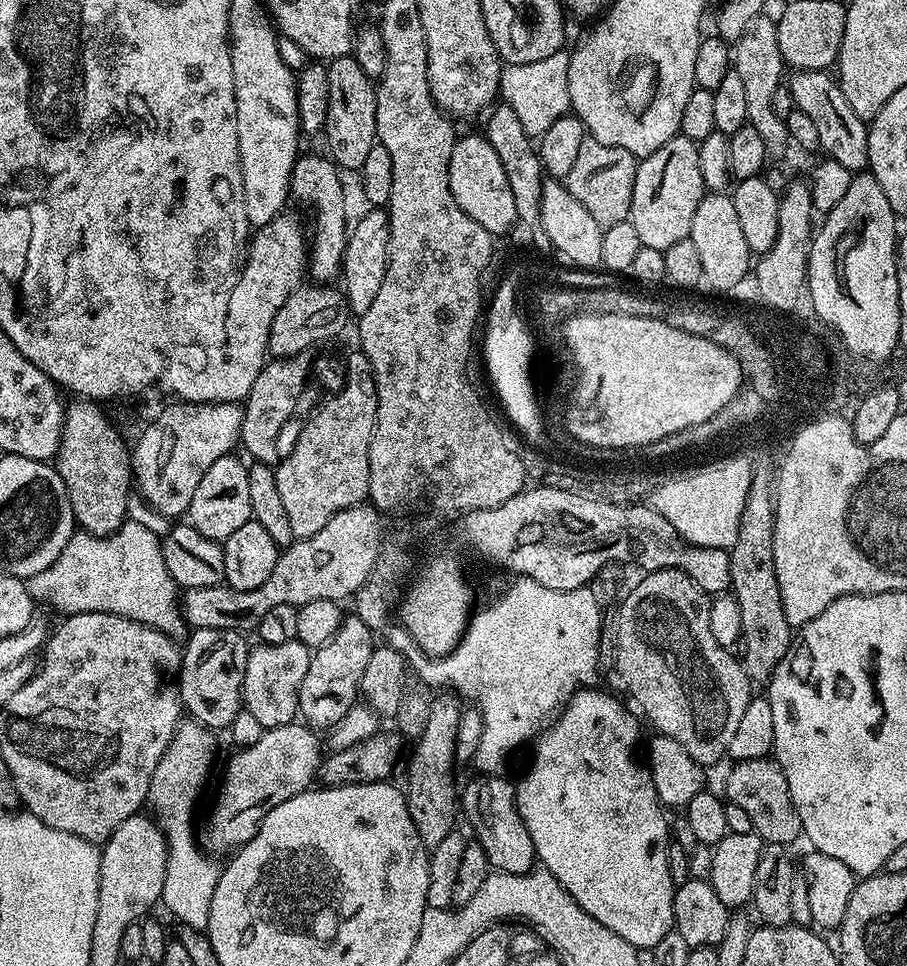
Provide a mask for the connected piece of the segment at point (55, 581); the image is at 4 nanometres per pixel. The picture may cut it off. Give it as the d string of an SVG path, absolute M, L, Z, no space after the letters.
M130 519L125 520L124 525L109 536L95 536L83 530L73 532L70 542L62 546L62 554L58 554L56 561L46 570L31 577L27 581L27 588L37 601L45 600L46 603L53 604L64 616L101 612L136 620L139 624L157 628L173 638L180 638L180 635L183 637L186 632L184 618L180 614L178 585L174 582L170 570L166 570L161 537Z

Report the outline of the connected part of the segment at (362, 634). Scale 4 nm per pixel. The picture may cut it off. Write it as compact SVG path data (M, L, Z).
M348 614L338 626L334 638L311 653L310 666L306 670L306 678L302 678L298 694L299 715L309 728L331 730L357 703L362 674L374 647L372 636L373 629L368 628L362 618Z

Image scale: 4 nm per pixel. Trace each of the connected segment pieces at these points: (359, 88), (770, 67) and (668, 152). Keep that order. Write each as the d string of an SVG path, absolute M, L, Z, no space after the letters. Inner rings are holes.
M351 54L339 56L327 65L327 69L330 78L330 106L322 133L323 139L328 139L326 152L337 168L359 170L362 162L366 162L366 157L370 155L370 146L378 142L376 138L376 84L373 77L368 76L366 70L362 70L362 66L358 66L355 56Z
M761 14L746 26L746 30L734 42L734 71L740 75L746 93L746 114L748 124L762 138L765 153L769 157L780 156L790 148L788 128L784 117L774 110L774 90L785 79L786 65L778 50L776 20ZM785 72L785 76L784 76Z
M677 134L637 163L630 219L643 247L663 253L674 242L689 239L694 210L698 210L698 202L706 195L702 170L698 167L699 153L697 141Z

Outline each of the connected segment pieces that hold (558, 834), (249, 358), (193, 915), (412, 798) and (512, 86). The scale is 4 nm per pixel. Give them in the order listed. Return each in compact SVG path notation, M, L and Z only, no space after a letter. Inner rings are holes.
M596 686L581 687L579 692L569 698L567 704L561 707L558 715L535 737L532 748L532 765L524 772L521 780L515 781L516 785L516 805L518 806L518 814L522 814L522 822L526 822L526 830L530 830L530 838L534 842L534 850L536 851L536 859L550 874L554 874L554 878L558 878L558 882L562 882L562 886L574 898L574 902L578 902L578 906L582 906L582 910L586 910L586 914L590 914L590 918L594 918L598 922L602 922L602 926L606 926L610 930L614 930L614 934L618 934L618 938L626 938L626 942L630 942L637 950L653 949L658 946L658 942L662 942L662 938L666 938L668 932L673 931L674 925L674 885L670 878L670 866L668 865L668 845L670 843L670 820L666 815L666 809L660 803L658 794L654 790L654 782L652 775L648 772L647 767L636 757L636 743L640 740L640 724L641 721L628 713L628 708L620 700L615 700L608 692L599 692Z
M289 214L275 216L269 224L259 225L251 237L238 286L230 294L225 320L224 364L208 364L197 372L184 372L172 384L173 397L189 404L235 404L243 401L254 386L254 378L264 369L268 355L270 326L282 302L306 276L309 241L306 228ZM301 279L301 280L300 280Z
M195 722L181 723L177 728L166 754L162 756L151 776L150 790L148 791L148 804L154 808L153 813L161 828L168 838L168 861L166 862L166 882L164 883L163 907L168 907L178 919L181 925L189 929L207 929L210 918L210 898L214 898L214 886L218 886L222 868L215 864L213 857L198 843L197 833L192 832L192 811L196 808L196 799L208 780L208 767L212 764L212 755L216 752L216 740L211 731L203 724Z
M436 694L431 697L428 706L426 726L420 739L415 741L412 757L408 760L408 809L410 818L414 818L414 830L418 830L418 838L422 838L425 848L431 850L438 842L446 839L457 827L458 816L458 784L452 767L458 764L456 759L456 739L458 738L458 718L462 704L455 695Z
M561 50L539 62L505 65L500 73L501 99L511 106L522 126L533 138L538 138L559 117L567 115L571 104L568 88L569 53Z

